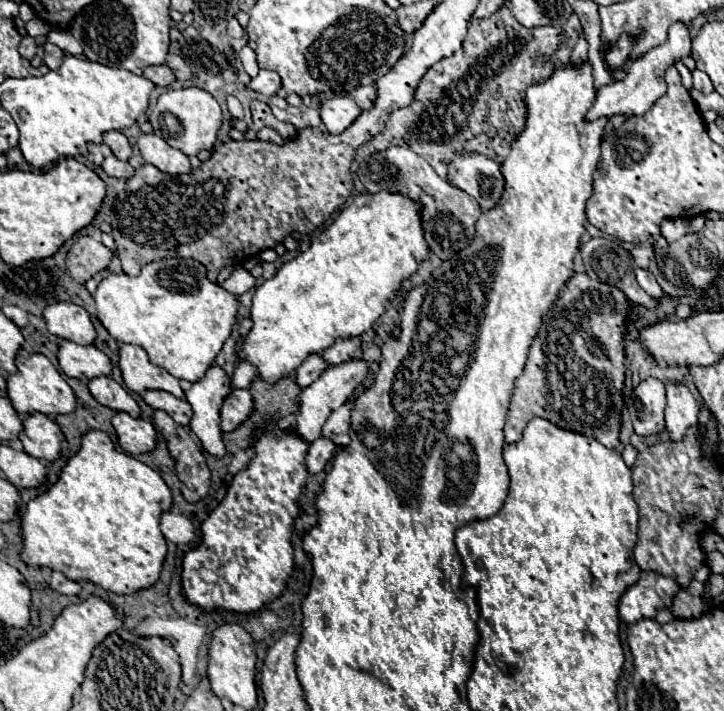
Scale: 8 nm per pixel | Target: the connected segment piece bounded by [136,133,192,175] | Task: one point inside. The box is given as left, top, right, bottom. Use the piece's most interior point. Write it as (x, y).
(154, 150)

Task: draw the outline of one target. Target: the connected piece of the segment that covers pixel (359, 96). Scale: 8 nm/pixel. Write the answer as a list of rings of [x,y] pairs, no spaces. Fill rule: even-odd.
[[[364,85],[364,87],[356,87],[352,93],[354,101],[362,107],[362,109],[370,109],[374,99],[376,99],[376,87],[374,85]]]

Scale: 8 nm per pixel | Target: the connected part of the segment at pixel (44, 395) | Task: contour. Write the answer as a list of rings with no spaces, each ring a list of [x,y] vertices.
[[[16,355],[16,367],[18,371],[14,375],[8,375],[6,387],[8,387],[8,399],[12,407],[20,415],[28,413],[44,413],[44,415],[60,415],[60,413],[72,413],[76,407],[76,397],[70,389],[70,385],[60,377],[56,367],[50,363],[44,355]]]

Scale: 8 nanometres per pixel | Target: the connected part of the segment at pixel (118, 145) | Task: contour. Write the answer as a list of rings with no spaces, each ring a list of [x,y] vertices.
[[[108,131],[102,135],[104,143],[112,149],[112,153],[120,159],[120,161],[126,161],[130,155],[132,155],[132,149],[130,149],[130,143],[128,139],[124,137],[124,133],[120,131]]]

